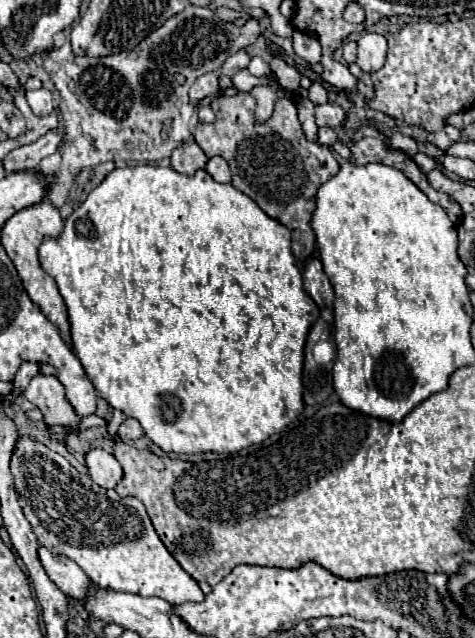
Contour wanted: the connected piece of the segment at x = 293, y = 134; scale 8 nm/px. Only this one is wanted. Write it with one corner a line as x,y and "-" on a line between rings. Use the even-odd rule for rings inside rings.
238,92
236,96
220,96
212,104
216,114
214,124
198,124
194,132
196,144
206,156
222,156
232,170
232,184
246,192
272,218
280,220
292,232
292,252
298,262
314,254
314,230
310,218
316,208
316,192
338,172
334,154
322,144
310,144
298,120
298,104
294,98
282,96
276,102
274,114
266,124
254,118
254,96

